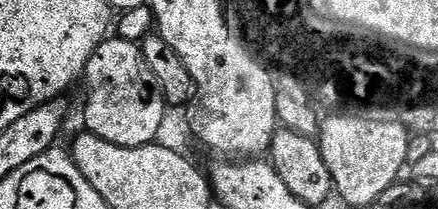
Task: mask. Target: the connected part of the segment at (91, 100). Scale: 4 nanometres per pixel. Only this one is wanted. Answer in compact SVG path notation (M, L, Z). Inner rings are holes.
M121 37L107 38L86 63L85 79L87 95L84 127L87 132L122 147L148 146L157 140L160 121L164 121L168 104L152 69L148 69L148 63L144 61L138 43L129 43Z

